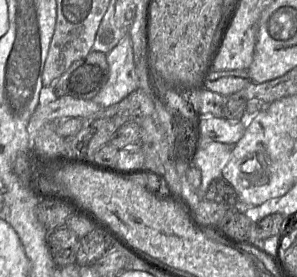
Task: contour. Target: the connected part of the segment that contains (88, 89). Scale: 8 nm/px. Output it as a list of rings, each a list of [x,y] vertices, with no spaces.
[[[92,50],[84,58],[75,61],[58,78],[51,87],[52,94],[92,99],[107,82],[108,74],[106,54]]]

